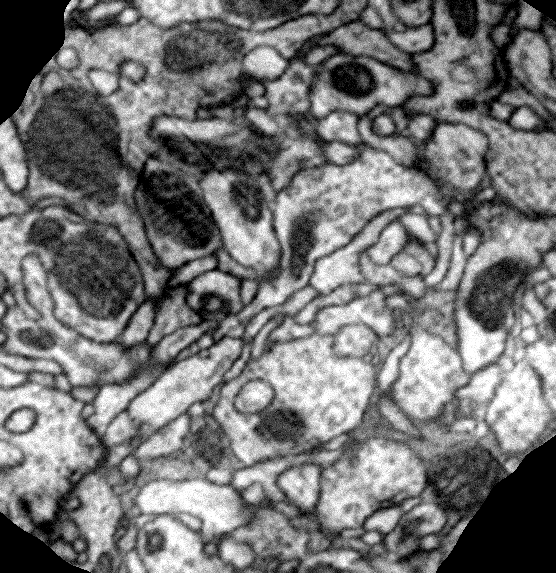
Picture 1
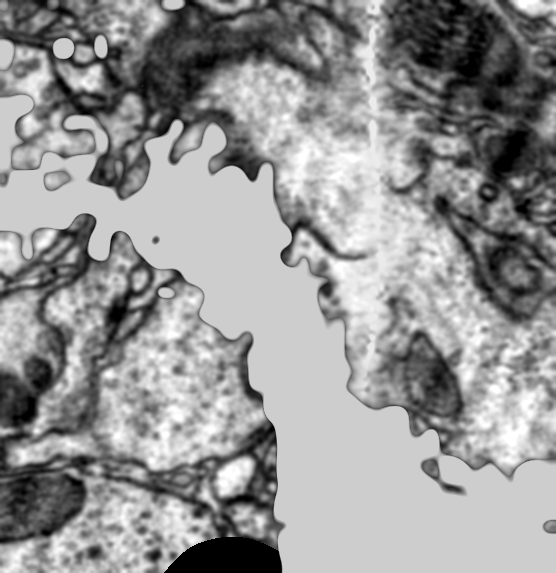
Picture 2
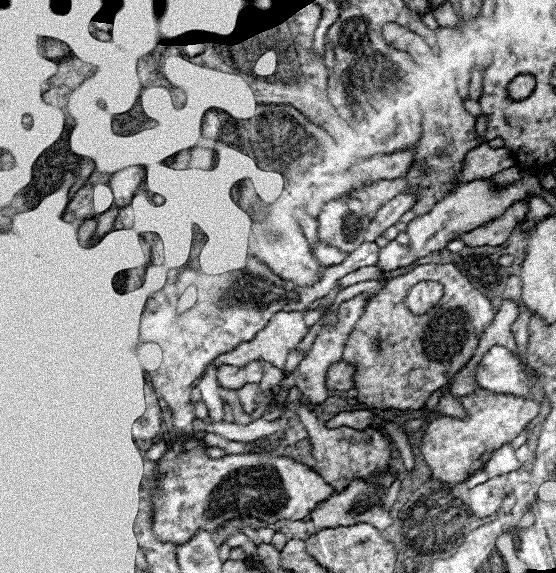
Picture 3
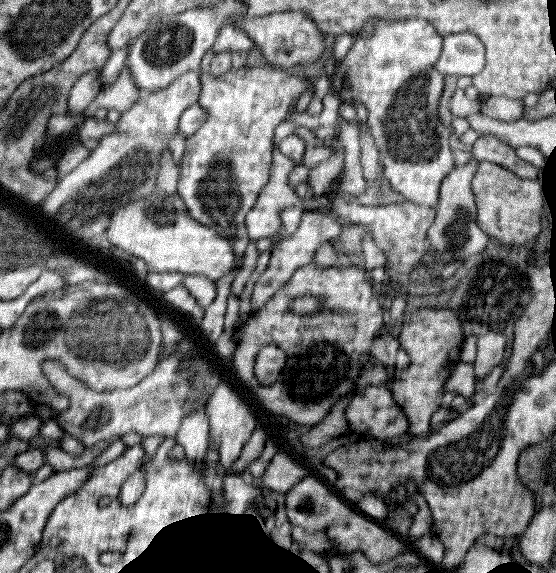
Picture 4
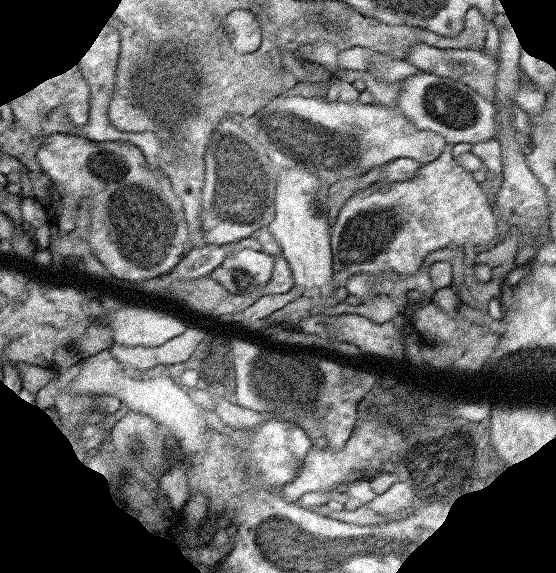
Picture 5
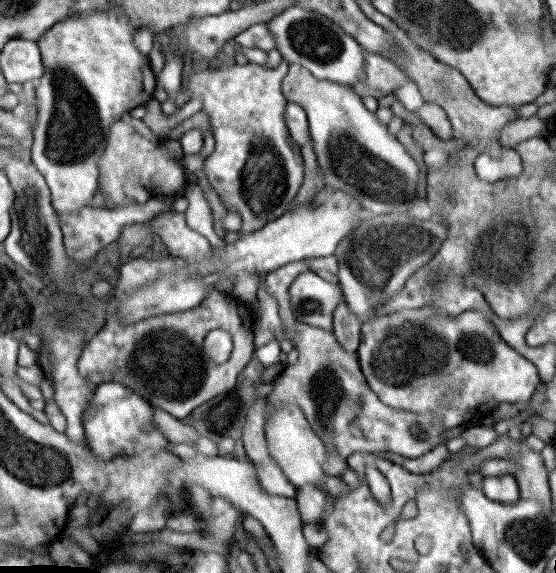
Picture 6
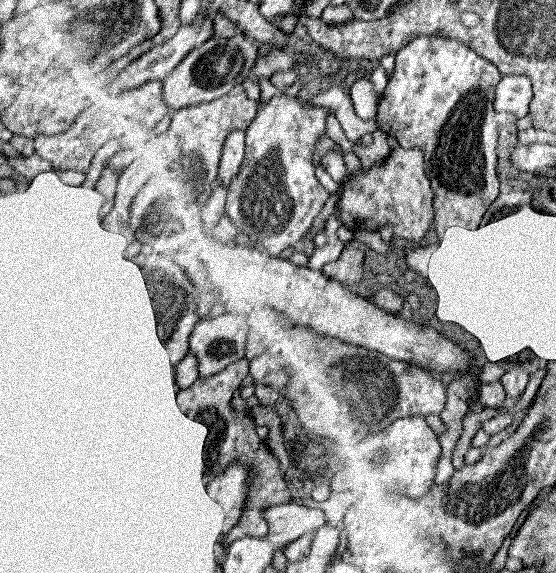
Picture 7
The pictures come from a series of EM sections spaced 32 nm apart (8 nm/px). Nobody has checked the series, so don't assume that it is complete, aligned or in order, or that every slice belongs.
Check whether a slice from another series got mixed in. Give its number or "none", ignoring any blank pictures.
2

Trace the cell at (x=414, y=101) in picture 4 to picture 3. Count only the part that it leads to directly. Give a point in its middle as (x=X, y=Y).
(x=194, y=493)

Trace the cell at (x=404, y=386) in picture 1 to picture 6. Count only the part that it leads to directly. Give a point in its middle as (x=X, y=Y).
(x=85, y=232)

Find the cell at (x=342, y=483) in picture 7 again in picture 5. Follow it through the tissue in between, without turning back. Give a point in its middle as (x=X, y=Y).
(x=237, y=418)

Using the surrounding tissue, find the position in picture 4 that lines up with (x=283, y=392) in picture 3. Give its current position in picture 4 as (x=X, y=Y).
(x=323, y=195)

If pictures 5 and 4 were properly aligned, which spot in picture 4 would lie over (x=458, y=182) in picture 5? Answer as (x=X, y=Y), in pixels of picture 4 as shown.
(x=231, y=83)

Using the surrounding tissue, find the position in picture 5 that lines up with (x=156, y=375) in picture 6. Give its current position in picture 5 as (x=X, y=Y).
(x=285, y=396)

